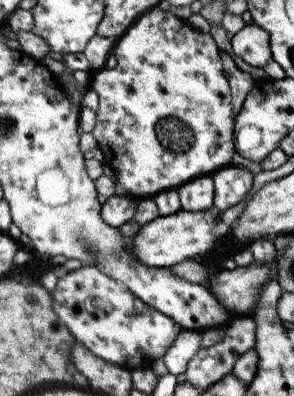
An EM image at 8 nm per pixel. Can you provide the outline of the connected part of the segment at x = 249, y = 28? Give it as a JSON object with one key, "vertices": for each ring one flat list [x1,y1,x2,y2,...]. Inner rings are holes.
{"vertices":[[247,19,247,24,231,38,232,52,256,68,264,68,270,60,270,37,261,26]]}

